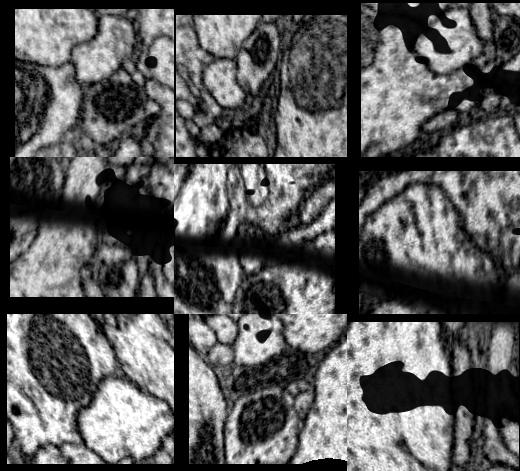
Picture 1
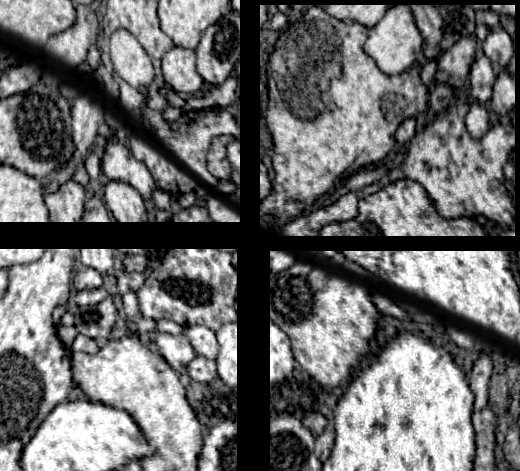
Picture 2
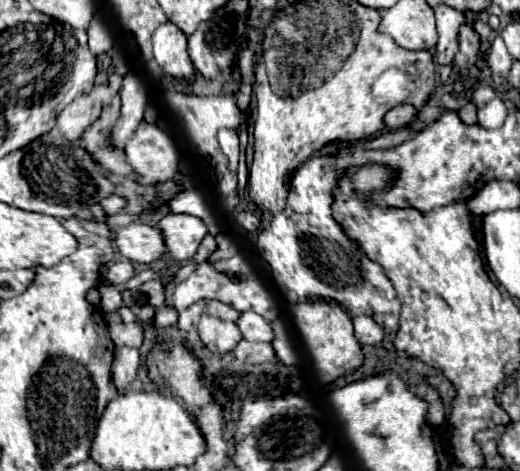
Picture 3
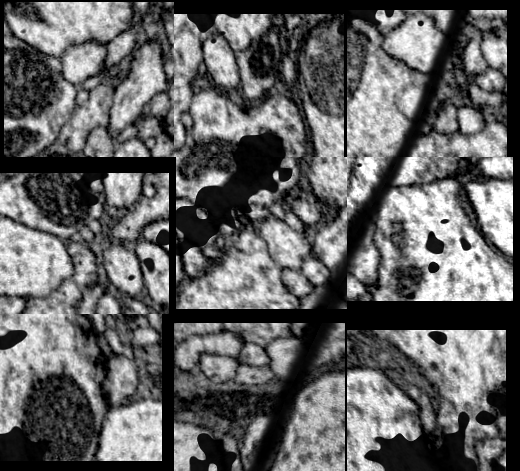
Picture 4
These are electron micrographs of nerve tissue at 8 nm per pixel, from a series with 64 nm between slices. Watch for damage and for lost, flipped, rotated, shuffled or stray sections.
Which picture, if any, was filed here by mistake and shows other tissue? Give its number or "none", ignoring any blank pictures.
none

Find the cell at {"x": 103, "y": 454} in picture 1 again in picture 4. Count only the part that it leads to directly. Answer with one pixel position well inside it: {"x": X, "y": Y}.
{"x": 150, "y": 441}

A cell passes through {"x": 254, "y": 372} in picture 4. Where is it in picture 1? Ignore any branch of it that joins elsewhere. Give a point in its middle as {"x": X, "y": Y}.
{"x": 223, "y": 355}

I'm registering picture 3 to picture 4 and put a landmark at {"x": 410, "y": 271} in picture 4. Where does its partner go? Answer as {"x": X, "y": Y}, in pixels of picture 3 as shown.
{"x": 422, "y": 310}

